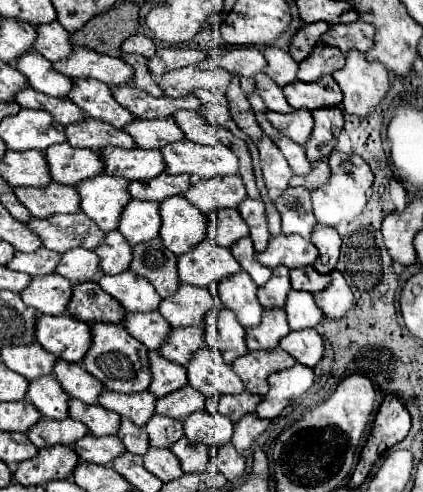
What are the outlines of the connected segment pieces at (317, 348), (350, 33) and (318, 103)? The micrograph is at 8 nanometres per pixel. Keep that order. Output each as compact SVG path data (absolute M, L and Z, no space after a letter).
M317 330L291 332L281 340L281 348L289 352L299 364L315 368L325 352L325 342Z
M351 22L351 24L337 24L331 26L323 36L321 42L325 46L335 46L343 52L345 46L357 48L361 52L367 52L373 46L373 36L375 36L375 26L367 22Z
M323 76L321 80L313 84L305 82L295 82L287 84L283 88L287 102L295 110L319 110L319 108L333 108L341 104L341 88L337 88L337 82L333 76Z

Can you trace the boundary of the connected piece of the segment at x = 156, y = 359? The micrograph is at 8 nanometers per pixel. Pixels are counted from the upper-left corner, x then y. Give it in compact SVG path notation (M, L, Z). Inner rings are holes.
M149 352L149 360L151 360L151 372L153 372L149 392L153 392L157 398L177 392L189 384L183 366L161 358L159 352Z

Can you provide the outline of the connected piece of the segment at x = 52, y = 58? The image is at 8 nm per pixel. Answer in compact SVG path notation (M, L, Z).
M43 24L37 28L37 40L35 50L45 56L49 62L57 62L63 58L69 58L73 54L73 44L69 42L69 32L59 24Z

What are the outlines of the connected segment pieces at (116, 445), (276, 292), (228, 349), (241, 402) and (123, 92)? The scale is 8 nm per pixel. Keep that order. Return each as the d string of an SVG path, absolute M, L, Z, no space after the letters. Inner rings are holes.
M87 434L83 440L73 444L73 450L79 454L83 462L99 464L99 466L109 466L113 458L121 456L125 452L125 446L121 444L119 436L91 436Z
M279 266L277 270L273 270L271 280L259 288L257 298L261 302L261 306L265 310L273 310L273 308L285 308L285 300L287 294L291 290L291 282L289 282L289 270L285 266Z
M219 308L217 312L217 338L219 338L219 352L223 354L227 364L233 364L233 360L247 354L245 344L245 330L233 316L233 312Z
M243 392L241 396L217 396L217 412L231 418L233 422L239 422L245 414L255 414L257 404L261 402L261 396L253 396L249 392Z
M119 86L113 90L113 96L121 106L131 110L137 118L147 118L147 120L169 118L177 110L201 112L201 100L193 94L183 96L183 98L171 98L171 96L153 98L135 86Z

